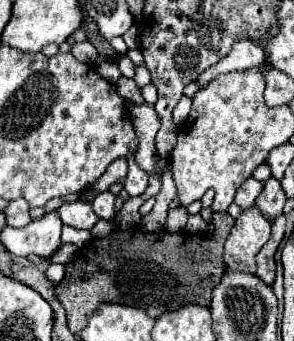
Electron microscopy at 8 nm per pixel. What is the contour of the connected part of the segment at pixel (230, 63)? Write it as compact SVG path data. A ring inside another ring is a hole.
M239 38L239 40L233 42L233 46L231 46L231 50L225 58L221 58L215 66L207 68L197 78L197 82L193 82L185 88L185 94L189 98L193 98L193 94L199 92L207 82L211 82L213 76L221 76L221 74L243 70L243 68L251 68L251 66L257 66L261 62L265 62L265 54L263 54L261 46L257 46L253 38Z

